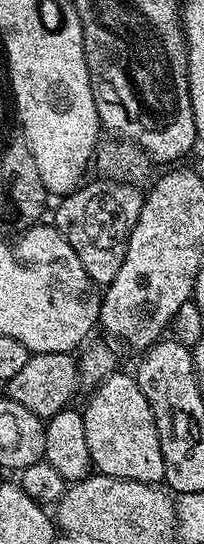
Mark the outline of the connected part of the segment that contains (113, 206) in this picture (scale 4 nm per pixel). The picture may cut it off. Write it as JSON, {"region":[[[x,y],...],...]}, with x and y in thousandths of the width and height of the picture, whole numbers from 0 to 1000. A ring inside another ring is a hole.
{"region":[[[505,327],[466,338],[422,336],[275,369],[279,384],[260,390],[260,417],[348,445],[348,460],[387,467],[387,482],[407,482],[407,496],[480,526],[529,526],[583,504],[583,489],[603,489],[623,467],[623,445],[642,438],[642,423],[662,423],[662,408],[681,408],[691,381],[711,369],[696,347],[652,338],[613,338],[593,327]]]}

